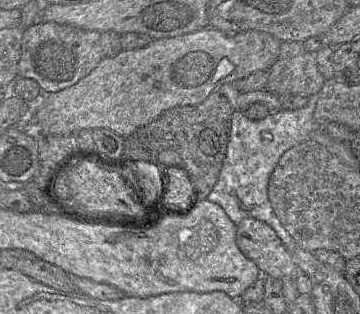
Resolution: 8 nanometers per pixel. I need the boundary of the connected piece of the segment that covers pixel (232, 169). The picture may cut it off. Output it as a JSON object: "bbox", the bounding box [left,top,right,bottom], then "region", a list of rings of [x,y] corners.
{"bbox":[207,94,317,253],"region":[[[317,94],[311,95],[303,108],[270,112],[258,121],[250,120],[243,112],[233,110],[223,166],[216,185],[207,196],[207,200],[219,205],[236,225],[245,218],[255,218],[268,224],[290,253],[295,251],[297,245],[273,211],[268,198],[268,182],[283,153],[311,140],[311,134],[317,131],[313,120],[316,103]]]}

